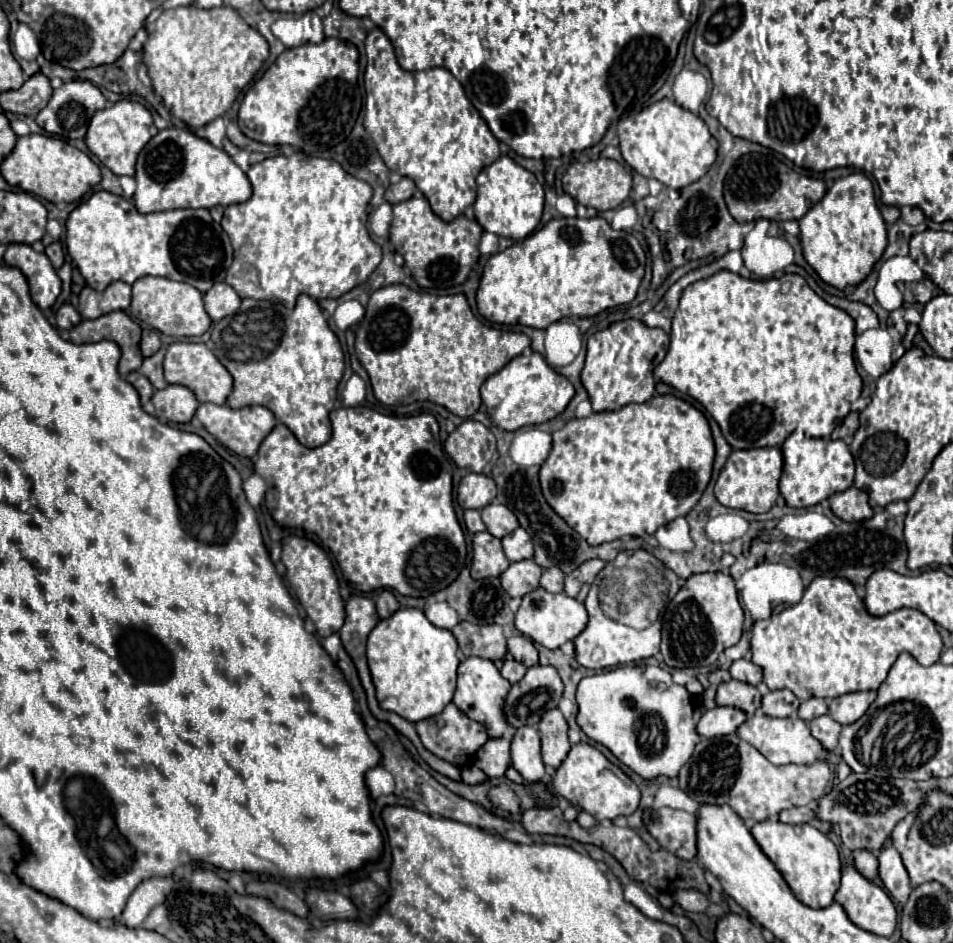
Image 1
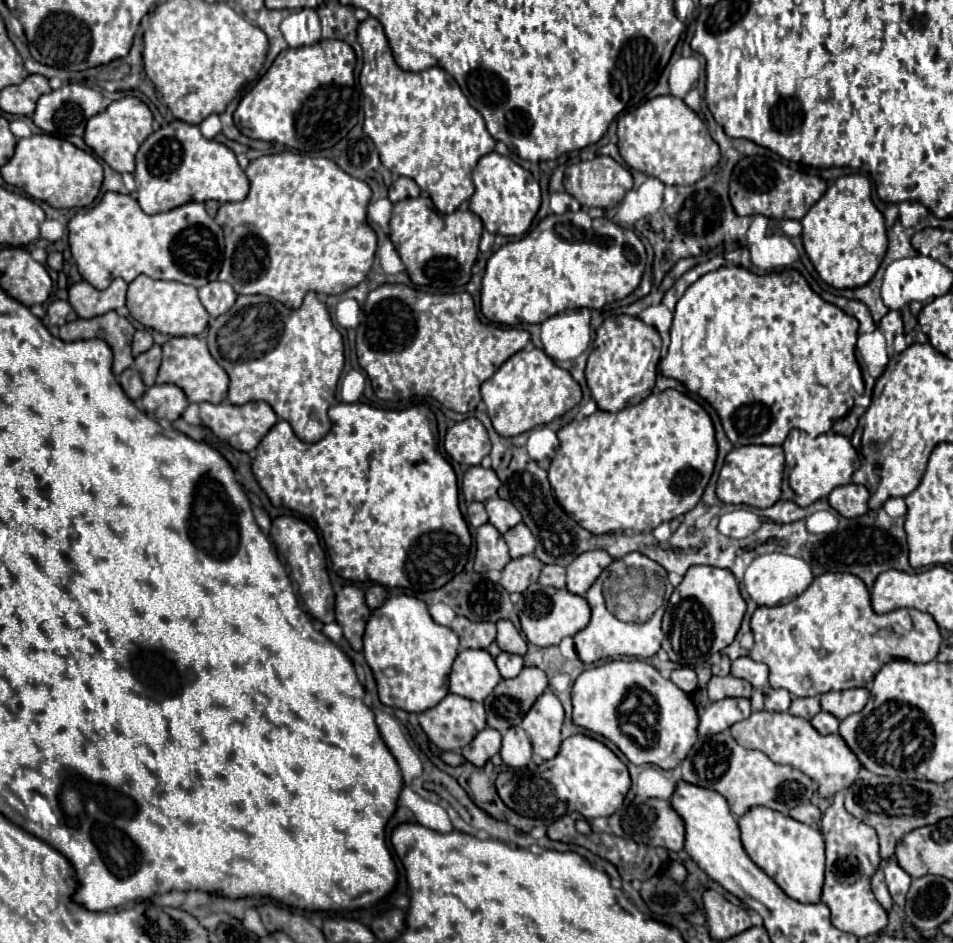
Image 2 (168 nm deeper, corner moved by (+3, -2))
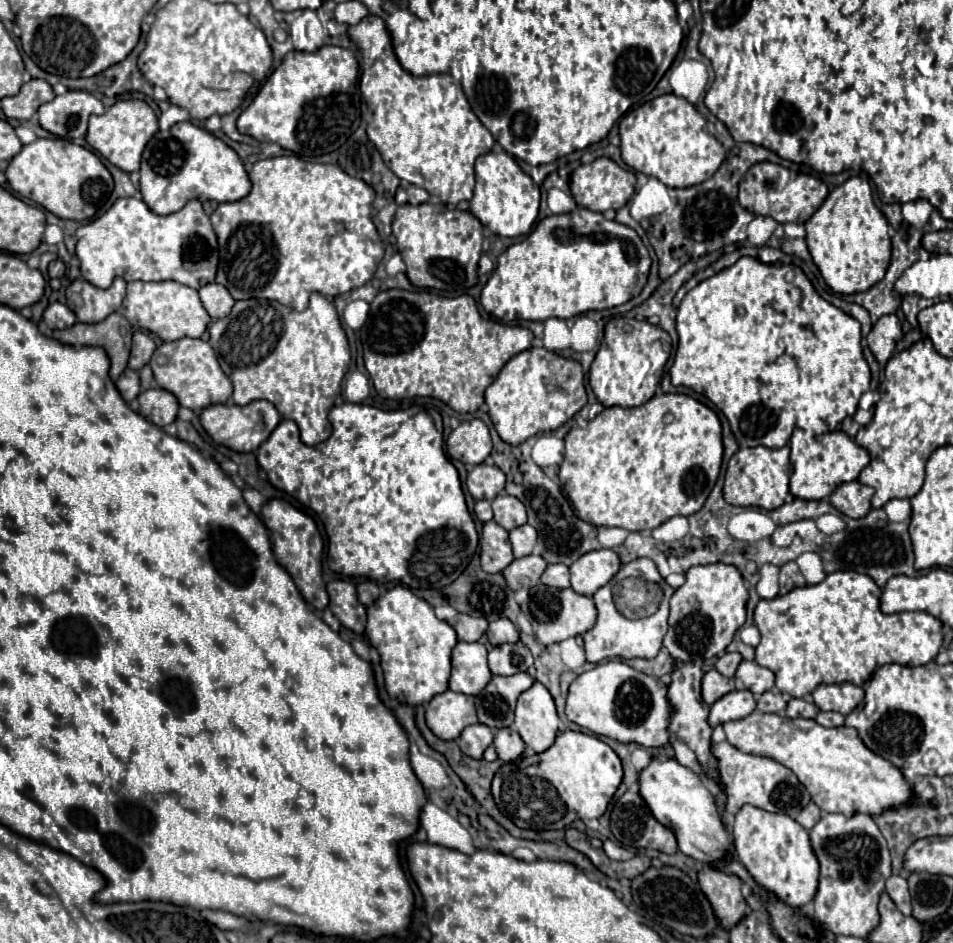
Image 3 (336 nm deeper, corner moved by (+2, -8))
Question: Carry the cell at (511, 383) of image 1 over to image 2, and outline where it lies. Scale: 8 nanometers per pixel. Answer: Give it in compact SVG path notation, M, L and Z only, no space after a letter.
M533 348L533 350L521 350L513 354L487 382L481 384L481 396L483 396L483 402L487 404L487 414L493 422L495 432L499 436L517 436L521 432L527 432L535 426L553 422L559 416L563 416L567 410L571 410L581 400L581 388L567 370L555 366L555 362L543 350Z

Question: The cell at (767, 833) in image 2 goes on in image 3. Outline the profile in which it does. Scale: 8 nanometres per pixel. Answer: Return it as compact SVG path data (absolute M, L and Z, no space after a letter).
M746 804L734 816L732 836L740 864L750 872L760 888L788 906L804 906L812 902L818 888L820 864L812 852L808 832L796 820L786 814L772 814Z

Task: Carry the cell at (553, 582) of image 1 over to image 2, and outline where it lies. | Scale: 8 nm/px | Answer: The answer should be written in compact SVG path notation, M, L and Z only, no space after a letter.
M547 564L543 566L543 572L539 576L539 582L543 586L553 586L553 588L565 588L565 568L557 564Z

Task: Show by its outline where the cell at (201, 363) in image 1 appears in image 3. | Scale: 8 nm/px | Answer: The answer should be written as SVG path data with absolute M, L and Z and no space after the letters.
M180 338L174 342L164 342L156 348L150 368L154 372L154 380L160 388L172 392L180 406L190 410L202 410L210 404L224 404L232 396L232 382L222 372L212 346L200 338Z

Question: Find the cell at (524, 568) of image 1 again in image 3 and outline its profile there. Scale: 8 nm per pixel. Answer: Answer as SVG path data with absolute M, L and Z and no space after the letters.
M524 556L516 558L512 564L504 568L504 578L512 590L520 588L532 588L538 584L542 572L546 570L546 562L542 556Z

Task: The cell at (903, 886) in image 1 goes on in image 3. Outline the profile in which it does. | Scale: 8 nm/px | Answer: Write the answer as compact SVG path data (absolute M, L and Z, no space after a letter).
M890 876L886 880L886 892L888 896L892 898L892 902L896 904L896 908L910 916L912 914L912 906L910 906L910 892L908 892L908 884L906 884L906 878L902 876Z

